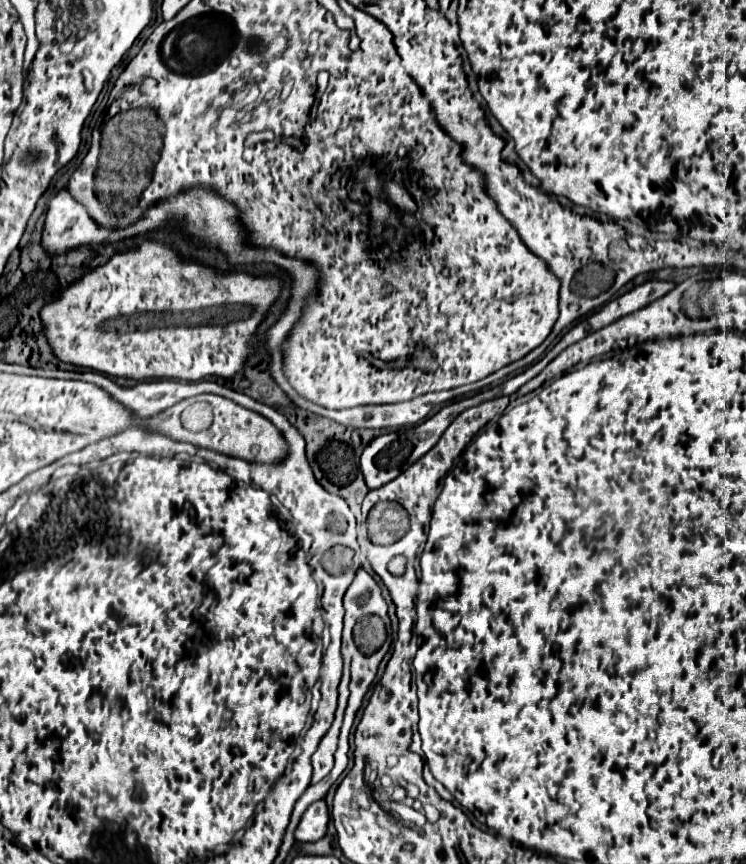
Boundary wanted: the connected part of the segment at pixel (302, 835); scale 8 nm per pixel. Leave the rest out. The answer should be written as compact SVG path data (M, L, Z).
M323 800L313 802L307 808L307 812L303 814L303 818L295 830L295 840L297 842L317 842L319 838L325 836L327 822L329 822L329 814L327 814L325 802Z

